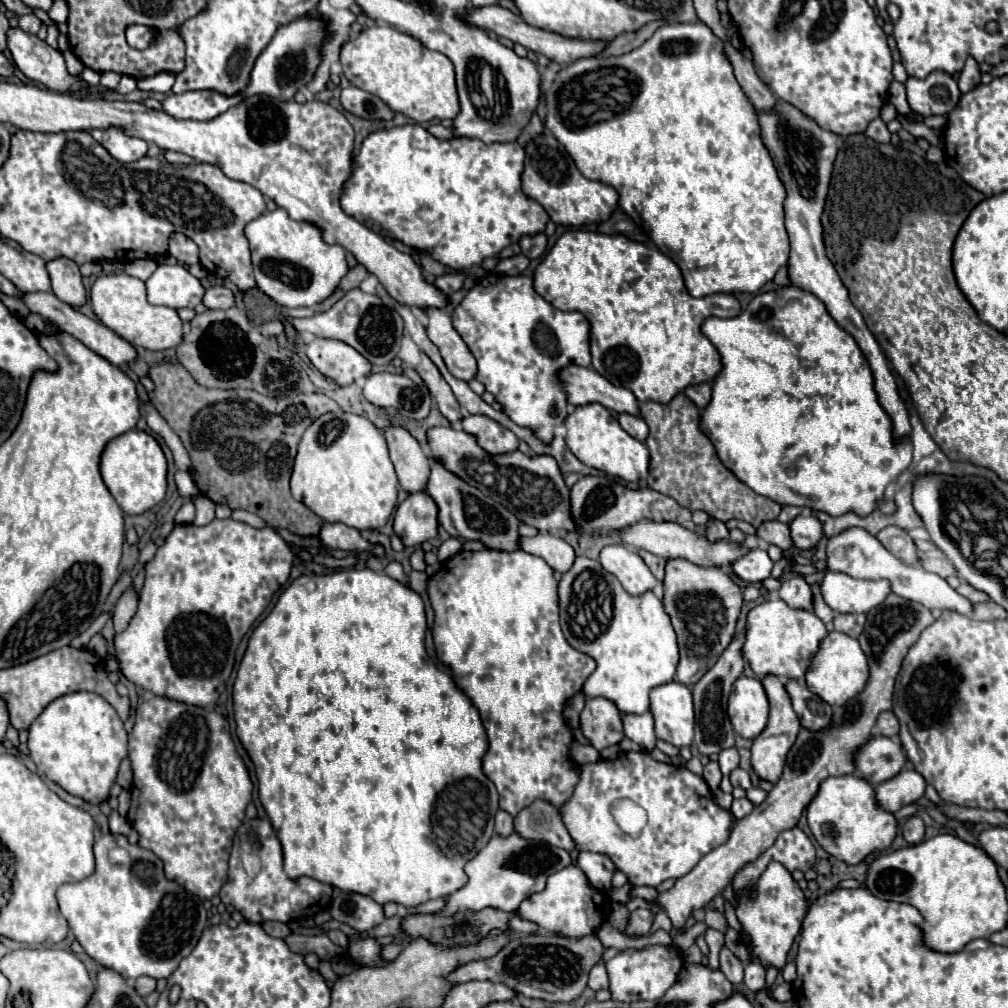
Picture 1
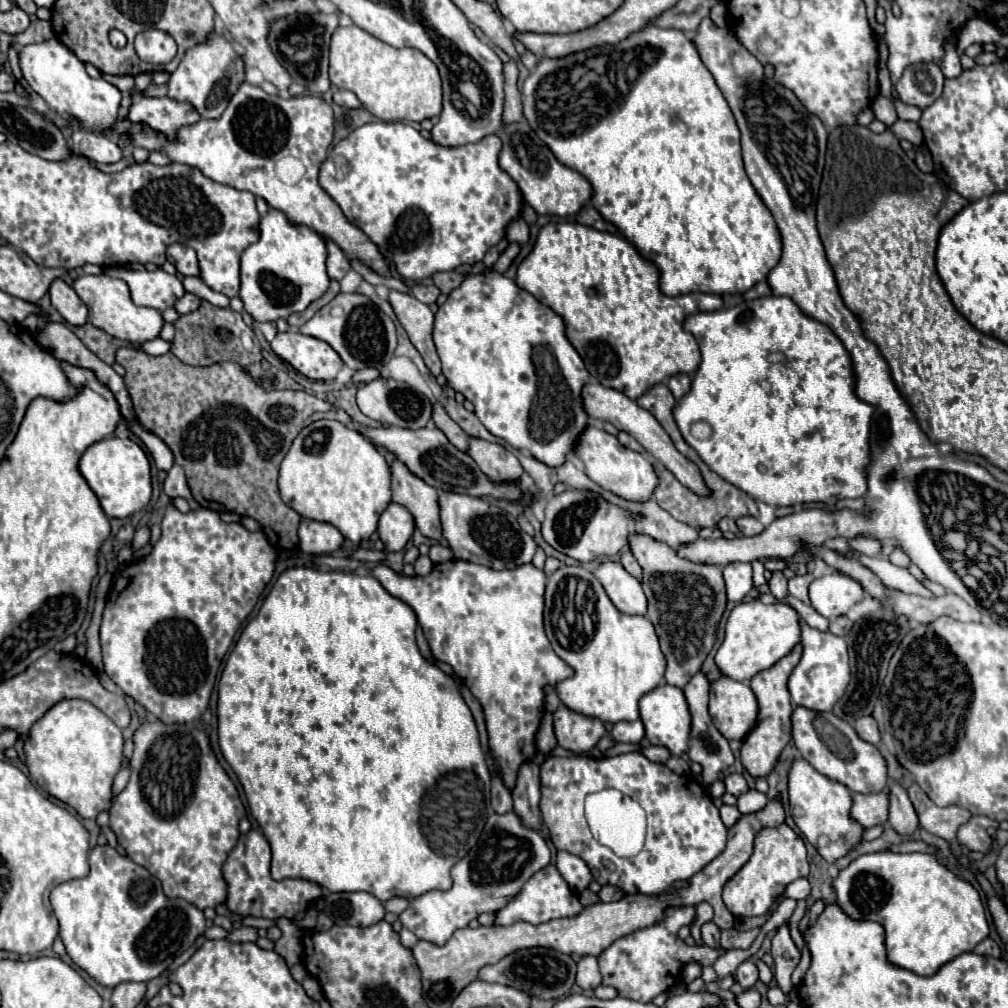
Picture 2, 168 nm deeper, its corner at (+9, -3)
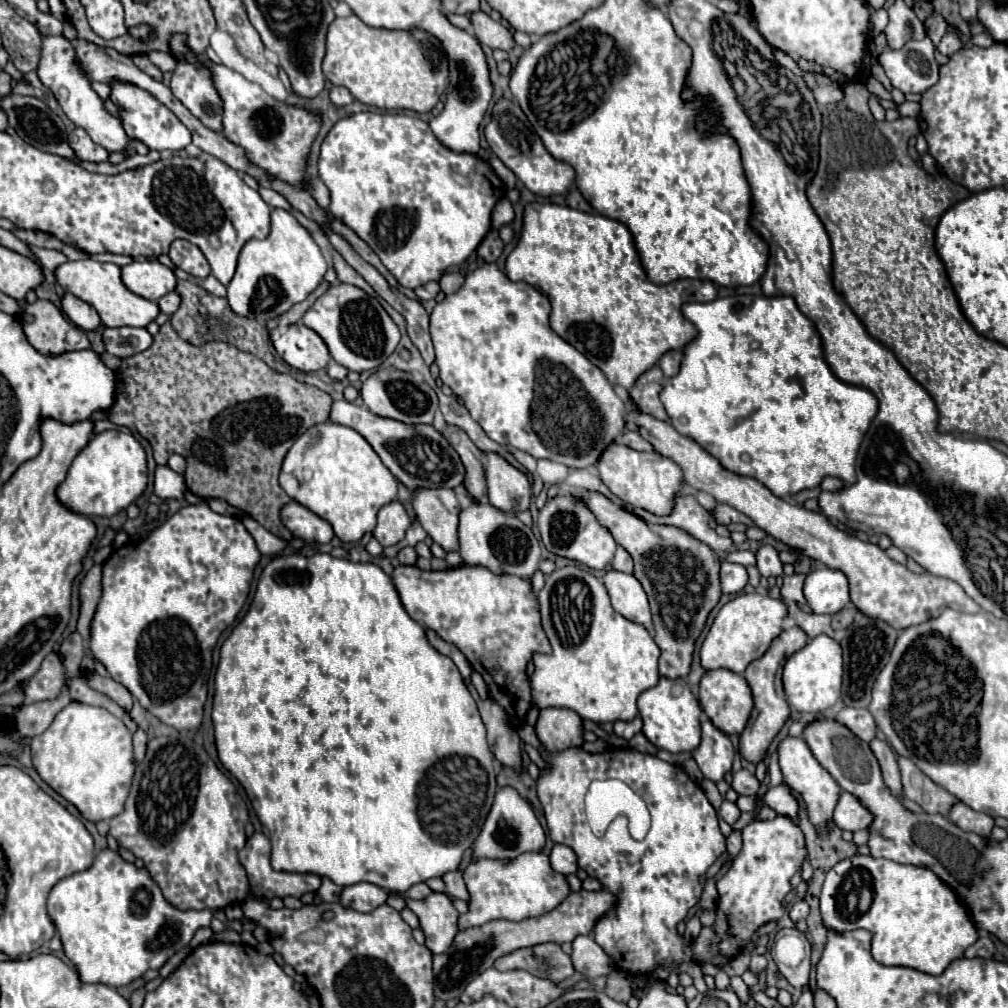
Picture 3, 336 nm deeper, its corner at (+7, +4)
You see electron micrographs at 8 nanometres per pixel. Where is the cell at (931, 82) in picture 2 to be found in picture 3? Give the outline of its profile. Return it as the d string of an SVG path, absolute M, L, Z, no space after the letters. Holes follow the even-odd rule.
M931 38L909 40L901 50L887 50L879 56L879 64L903 94L923 94L939 80L939 62Z

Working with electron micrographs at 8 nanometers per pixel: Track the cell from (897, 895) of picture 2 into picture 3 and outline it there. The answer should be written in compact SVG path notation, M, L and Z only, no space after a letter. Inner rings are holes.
M855 854L847 860L835 864L823 884L821 890L821 914L827 928L837 932L865 928L873 932L873 958L885 966L907 966L925 974L939 976L955 958L961 958L963 952L979 938L979 928L973 924L969 910L961 900L957 900L957 892L949 888L933 870L925 866L913 864L897 864L885 858L873 858Z

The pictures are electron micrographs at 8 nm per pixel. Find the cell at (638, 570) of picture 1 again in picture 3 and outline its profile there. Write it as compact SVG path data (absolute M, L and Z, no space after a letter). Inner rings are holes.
M607 570L603 576L603 584L609 592L613 608L621 616L625 616L627 620L633 620L637 624L643 624L647 630L653 628L645 590L641 588L641 582L633 574Z

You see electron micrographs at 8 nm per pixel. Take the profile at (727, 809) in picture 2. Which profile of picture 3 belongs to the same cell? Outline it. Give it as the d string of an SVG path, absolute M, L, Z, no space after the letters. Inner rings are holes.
M723 800L721 808L719 808L719 814L721 814L721 818L723 818L727 824L731 824L731 826L733 826L733 824L739 820L739 816L741 816L741 810L737 808L737 804L735 804L735 802Z

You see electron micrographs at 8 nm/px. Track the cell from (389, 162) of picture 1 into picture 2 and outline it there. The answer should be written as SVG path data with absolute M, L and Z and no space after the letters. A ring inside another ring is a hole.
M401 121L367 123L341 139L319 169L319 185L341 207L345 219L377 245L405 283L421 283L437 271L453 271L459 265L481 261L489 247L505 237L505 227L519 217L523 207L519 187L499 167L497 135L461 147L441 147Z

